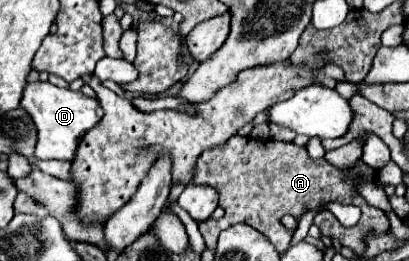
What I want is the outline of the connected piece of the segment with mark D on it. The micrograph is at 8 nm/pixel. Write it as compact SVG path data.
M48 81L26 83L20 107L28 111L38 131L38 143L36 143L36 153L34 153L36 159L64 159L64 161L74 159L74 153L78 147L76 143L78 135L92 129L104 115L96 99L86 97L80 91L60 89Z

